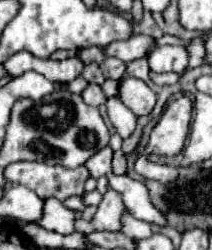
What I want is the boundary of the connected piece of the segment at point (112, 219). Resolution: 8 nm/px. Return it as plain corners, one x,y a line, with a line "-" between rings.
108,190
102,196
102,202
98,204
98,212
94,214
92,222
80,222
78,230
82,232
94,232
94,230
110,230
110,232
118,232
120,230
120,216
122,216
124,204
122,204
122,196
116,190

